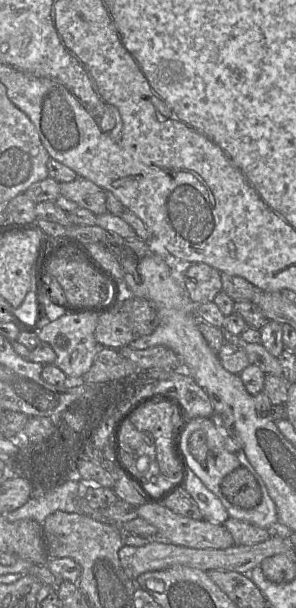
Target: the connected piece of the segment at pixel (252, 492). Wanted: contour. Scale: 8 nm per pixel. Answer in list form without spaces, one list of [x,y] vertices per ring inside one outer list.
[[[243,466],[232,470],[223,478],[221,491],[231,504],[244,510],[254,509],[262,500],[257,480]]]

